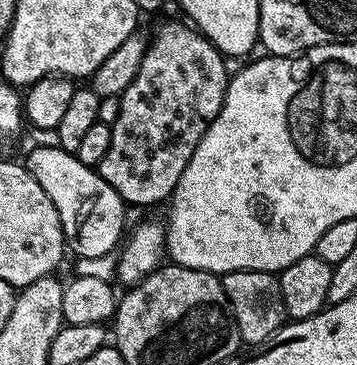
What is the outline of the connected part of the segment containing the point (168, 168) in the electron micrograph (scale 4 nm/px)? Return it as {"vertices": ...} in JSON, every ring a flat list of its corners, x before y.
{"vertices":[[164,22,157,28,156,35,151,35,148,51,142,56,142,64,138,68,134,80,130,80,130,88,126,88,119,97,118,120,114,120,114,124,111,126,110,149,106,152,106,156,102,156,98,167,102,180,106,180,106,184,110,184,110,188,114,188,114,192,118,192,120,199,129,207,156,206,159,202,164,204,171,199,178,180,182,180,182,172,186,172,186,164,190,164,190,156,194,156,194,148,198,148,206,128,210,128,210,124,216,119,222,108,222,100,226,96,226,88,230,77,230,69,228,70,227,64,229,65,225,55,217,50,216,45,191,25,185,24,183,26,180,22]]}

